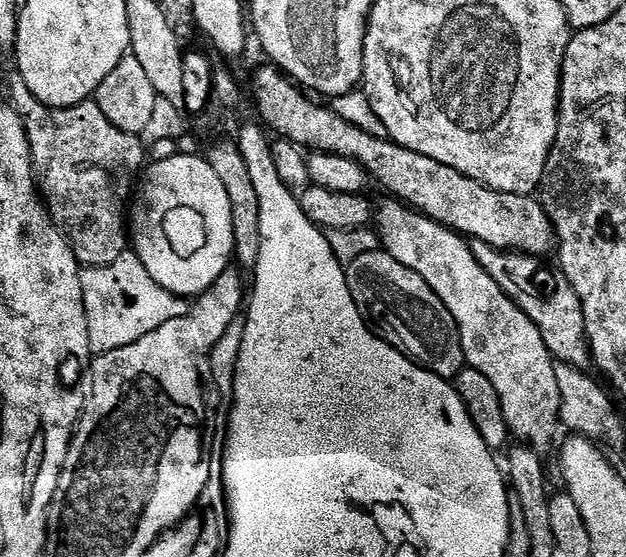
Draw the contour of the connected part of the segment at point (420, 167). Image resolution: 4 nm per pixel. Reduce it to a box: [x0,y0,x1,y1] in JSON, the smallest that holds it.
[253,65,554,257]

